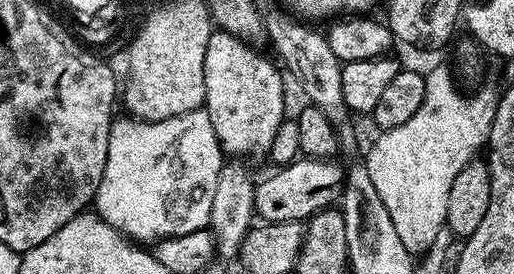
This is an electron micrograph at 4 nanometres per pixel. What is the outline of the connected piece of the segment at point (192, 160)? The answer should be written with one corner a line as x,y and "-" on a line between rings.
205,107
163,121
139,121
122,115
110,127
108,163
92,205
112,228
138,243
188,235
188,231
200,231
209,226
212,194
216,192
216,179
223,164
224,154

